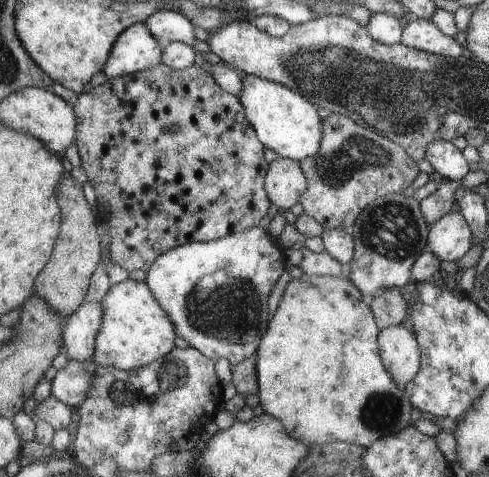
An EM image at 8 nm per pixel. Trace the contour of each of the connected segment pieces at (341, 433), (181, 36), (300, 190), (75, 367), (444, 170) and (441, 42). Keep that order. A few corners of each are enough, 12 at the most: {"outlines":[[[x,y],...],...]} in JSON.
{"outlines":[[[341,277],[291,279],[257,399],[302,444],[367,448],[417,412]],[[169,9],[144,24],[162,47],[196,42],[192,22]],[[296,161],[268,164],[265,192],[277,209],[292,207],[308,188]],[[66,359],[50,396],[74,410],[88,395],[97,367]],[[445,140],[429,143],[424,160],[446,180],[469,172],[462,151]],[[429,19],[409,21],[400,43],[444,57],[461,47]]]}

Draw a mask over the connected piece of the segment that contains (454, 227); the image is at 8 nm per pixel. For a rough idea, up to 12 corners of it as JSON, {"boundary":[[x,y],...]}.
{"boundary":[[454,207],[428,228],[426,250],[455,263],[472,229]]}

